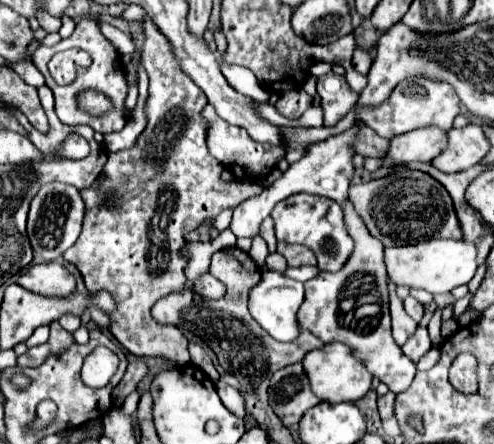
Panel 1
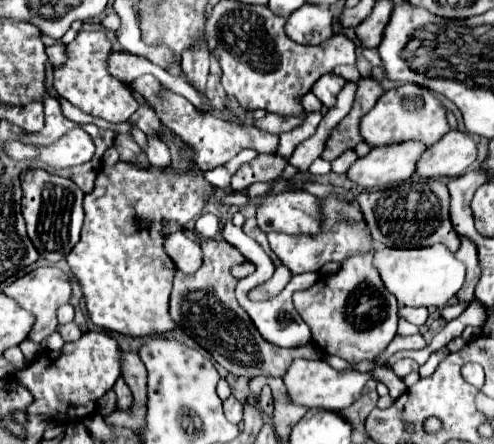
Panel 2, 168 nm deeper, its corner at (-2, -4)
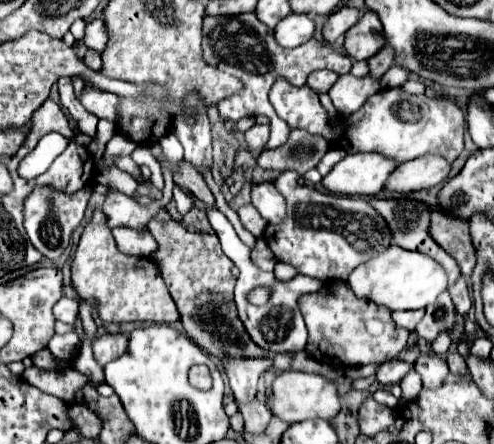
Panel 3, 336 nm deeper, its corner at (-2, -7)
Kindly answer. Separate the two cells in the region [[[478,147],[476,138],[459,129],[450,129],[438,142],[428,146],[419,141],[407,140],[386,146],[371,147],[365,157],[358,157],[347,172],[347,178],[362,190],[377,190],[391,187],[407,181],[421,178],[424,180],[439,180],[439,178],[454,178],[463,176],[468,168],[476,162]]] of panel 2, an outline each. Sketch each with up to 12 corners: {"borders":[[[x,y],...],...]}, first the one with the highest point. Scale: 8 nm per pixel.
{"borders":[[[450,129],[419,157],[415,178],[463,176],[476,138]],[[407,140],[371,147],[347,178],[362,190],[415,178],[429,146]]]}

